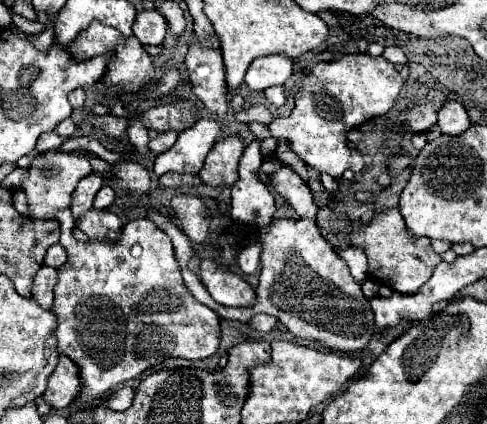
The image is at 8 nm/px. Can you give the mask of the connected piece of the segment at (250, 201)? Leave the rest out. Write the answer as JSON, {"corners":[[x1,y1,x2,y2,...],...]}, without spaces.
{"corners":[[251,142,239,160,239,180,231,186,231,216,245,224,269,224,275,216,275,198,257,174,261,162,259,142]]}

